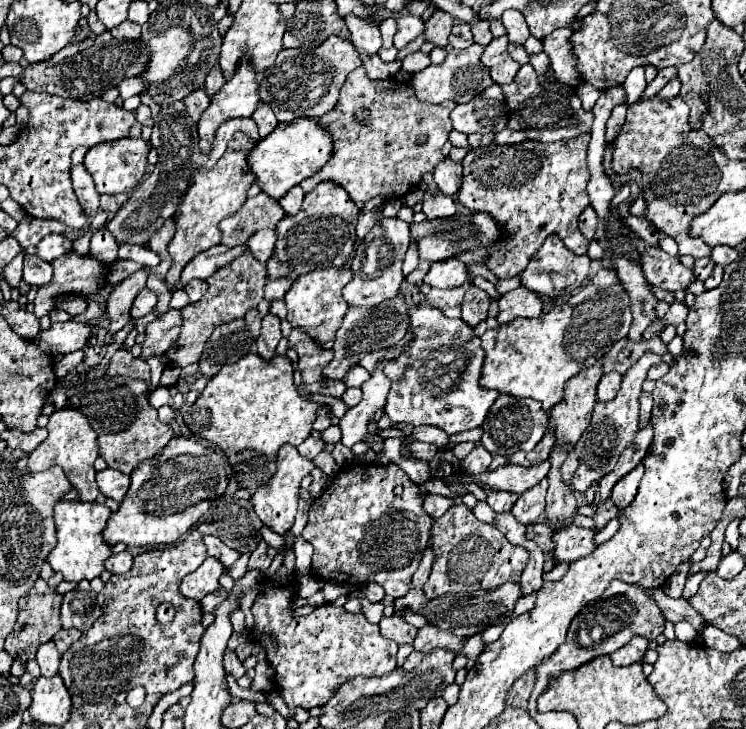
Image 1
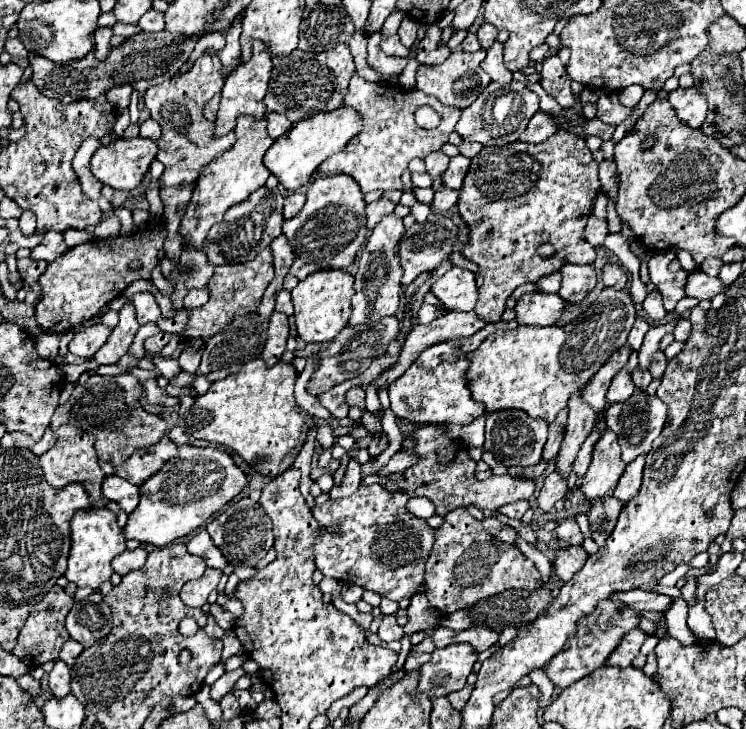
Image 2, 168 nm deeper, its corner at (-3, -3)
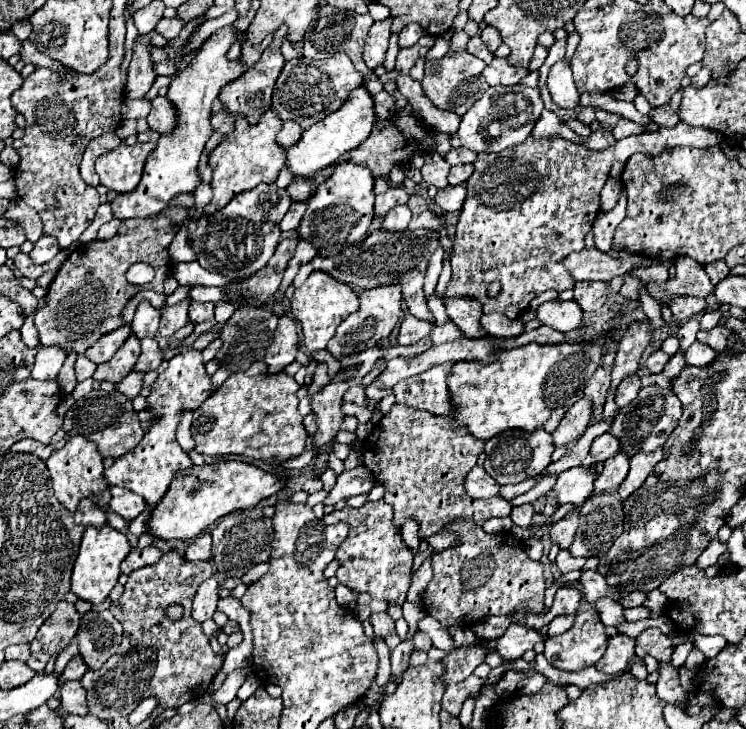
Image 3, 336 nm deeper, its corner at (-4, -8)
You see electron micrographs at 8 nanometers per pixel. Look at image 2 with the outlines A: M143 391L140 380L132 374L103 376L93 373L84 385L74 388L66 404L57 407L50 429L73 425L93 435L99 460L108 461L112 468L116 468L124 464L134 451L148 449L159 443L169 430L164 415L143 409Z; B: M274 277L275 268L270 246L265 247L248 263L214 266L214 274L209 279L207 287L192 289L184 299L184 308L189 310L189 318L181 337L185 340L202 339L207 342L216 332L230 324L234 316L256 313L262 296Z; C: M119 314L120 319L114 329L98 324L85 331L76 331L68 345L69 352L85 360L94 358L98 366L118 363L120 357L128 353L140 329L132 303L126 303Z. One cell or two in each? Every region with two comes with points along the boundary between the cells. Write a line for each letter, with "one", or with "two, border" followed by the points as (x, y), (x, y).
A: one
B: two, border (207, 287), (208, 300), (202, 306), (189, 310)
C: two, border (113, 329), (107, 340), (93, 357)

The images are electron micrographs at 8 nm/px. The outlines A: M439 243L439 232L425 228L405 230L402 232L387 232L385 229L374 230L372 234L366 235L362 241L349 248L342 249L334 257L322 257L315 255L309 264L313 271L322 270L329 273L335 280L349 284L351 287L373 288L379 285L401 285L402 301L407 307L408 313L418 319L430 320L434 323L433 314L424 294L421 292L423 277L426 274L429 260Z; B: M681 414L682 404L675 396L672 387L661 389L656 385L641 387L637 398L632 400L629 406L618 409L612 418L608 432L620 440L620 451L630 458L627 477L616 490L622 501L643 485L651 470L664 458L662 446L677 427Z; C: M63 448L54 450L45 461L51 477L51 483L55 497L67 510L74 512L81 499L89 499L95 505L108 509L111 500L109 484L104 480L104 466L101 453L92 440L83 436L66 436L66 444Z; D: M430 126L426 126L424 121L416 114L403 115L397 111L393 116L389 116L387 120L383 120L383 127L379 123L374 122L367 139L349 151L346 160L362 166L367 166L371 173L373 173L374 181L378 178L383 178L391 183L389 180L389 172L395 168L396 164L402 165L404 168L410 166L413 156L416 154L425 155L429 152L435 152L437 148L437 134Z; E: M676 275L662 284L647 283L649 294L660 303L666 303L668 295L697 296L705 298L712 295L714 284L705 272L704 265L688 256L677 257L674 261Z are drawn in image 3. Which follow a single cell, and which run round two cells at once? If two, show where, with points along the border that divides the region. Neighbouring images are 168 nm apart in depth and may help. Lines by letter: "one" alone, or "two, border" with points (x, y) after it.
A: one
B: two, border (661, 447), (659, 446), (652, 451), (635, 453), (630, 458)
C: one
D: one
E: one

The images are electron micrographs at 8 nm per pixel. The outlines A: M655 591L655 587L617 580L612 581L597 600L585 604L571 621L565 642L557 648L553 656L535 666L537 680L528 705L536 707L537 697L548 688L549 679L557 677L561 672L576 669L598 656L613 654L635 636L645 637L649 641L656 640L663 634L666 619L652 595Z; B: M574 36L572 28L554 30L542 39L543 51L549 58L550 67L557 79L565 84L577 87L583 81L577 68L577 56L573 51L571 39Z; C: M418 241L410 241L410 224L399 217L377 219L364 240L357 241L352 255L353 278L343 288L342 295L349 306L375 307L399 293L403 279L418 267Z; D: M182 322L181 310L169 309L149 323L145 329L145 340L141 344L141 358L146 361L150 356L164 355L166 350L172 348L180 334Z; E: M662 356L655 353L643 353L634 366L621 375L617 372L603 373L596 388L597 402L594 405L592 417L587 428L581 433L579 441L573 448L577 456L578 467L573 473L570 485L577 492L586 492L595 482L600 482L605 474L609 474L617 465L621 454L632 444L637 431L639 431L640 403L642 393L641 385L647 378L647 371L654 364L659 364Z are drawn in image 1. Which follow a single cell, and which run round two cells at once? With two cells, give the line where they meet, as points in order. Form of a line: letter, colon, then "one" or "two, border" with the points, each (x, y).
A: one
B: one
C: two, border (410, 241), (400, 266), (405, 276)
D: one
E: two, border (623, 375), (620, 387), (614, 397), (611, 400), (598, 401)

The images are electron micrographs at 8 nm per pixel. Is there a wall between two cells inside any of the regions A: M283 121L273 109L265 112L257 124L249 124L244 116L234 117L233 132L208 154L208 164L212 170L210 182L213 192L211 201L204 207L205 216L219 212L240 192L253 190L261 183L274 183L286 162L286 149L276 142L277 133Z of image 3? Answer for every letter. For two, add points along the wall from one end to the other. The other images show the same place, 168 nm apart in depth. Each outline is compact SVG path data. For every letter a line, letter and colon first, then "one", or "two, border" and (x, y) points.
A: one

